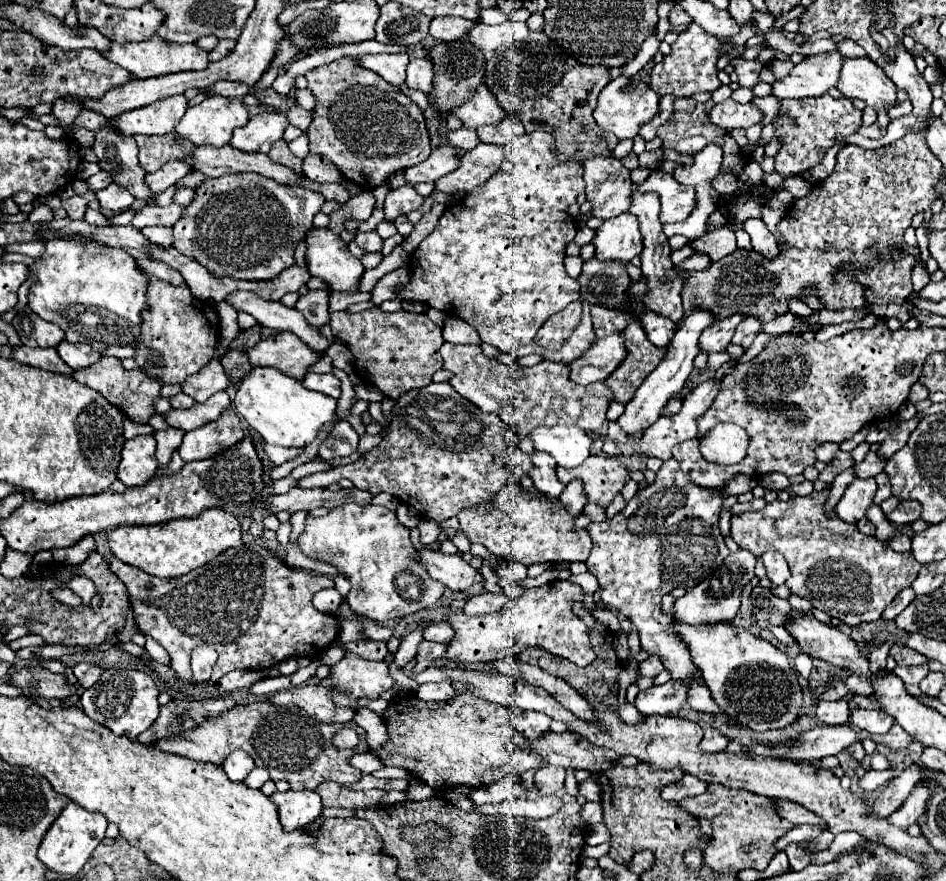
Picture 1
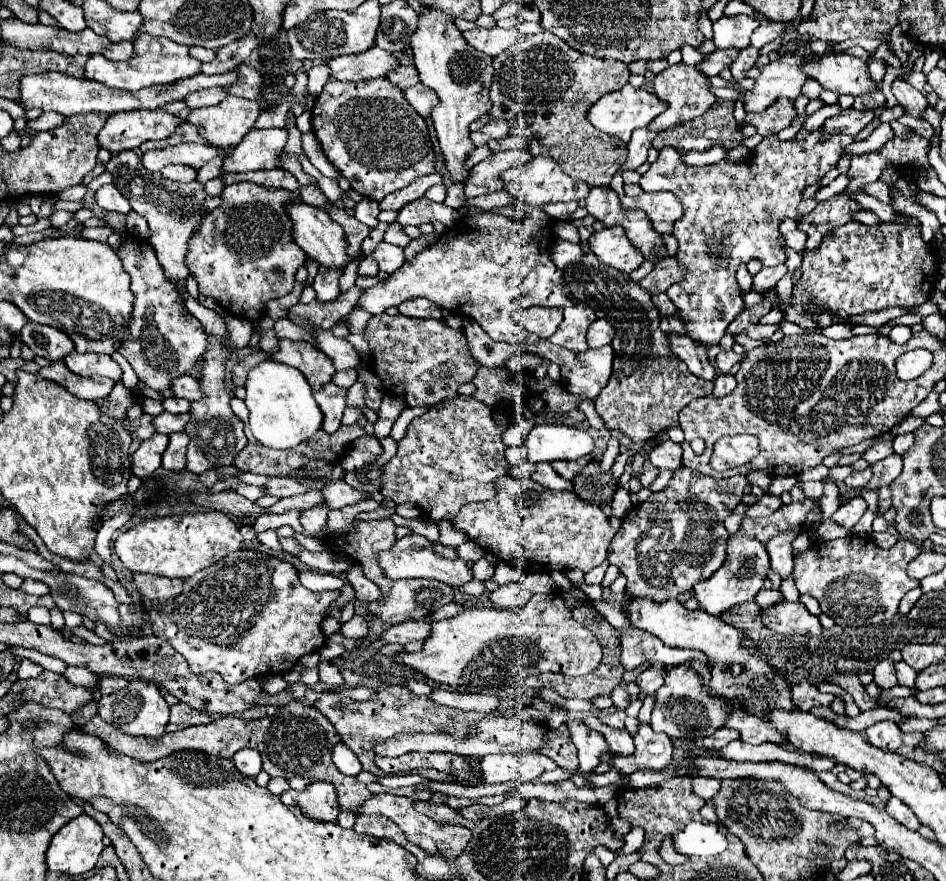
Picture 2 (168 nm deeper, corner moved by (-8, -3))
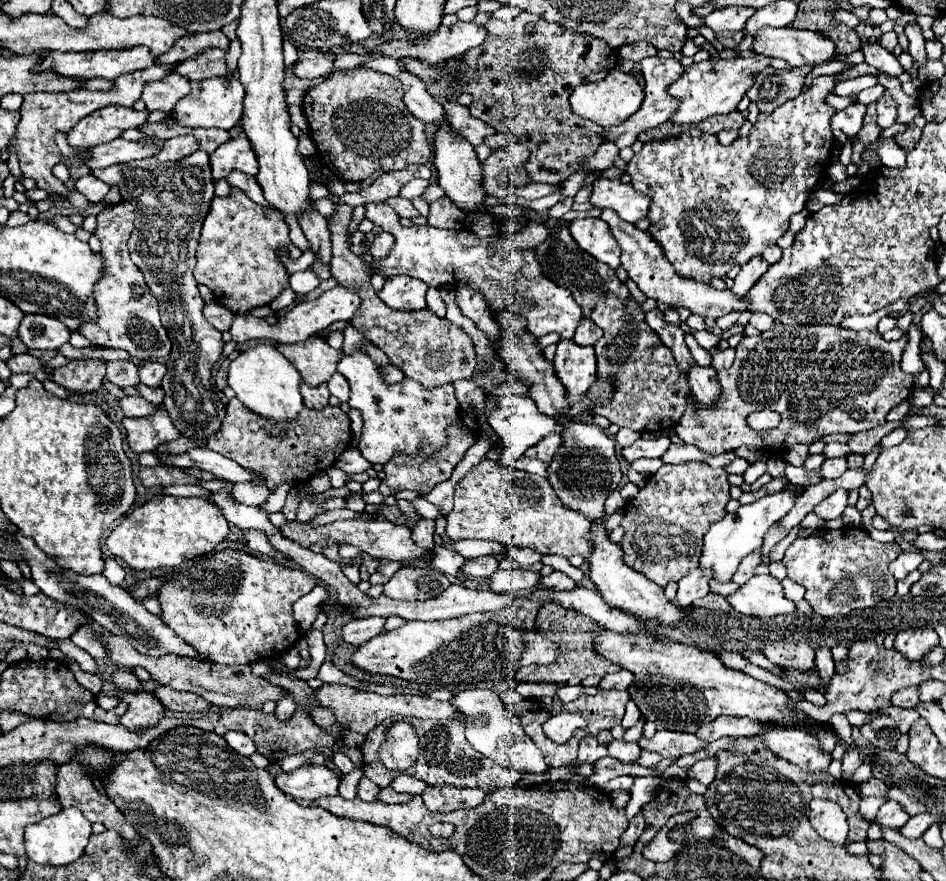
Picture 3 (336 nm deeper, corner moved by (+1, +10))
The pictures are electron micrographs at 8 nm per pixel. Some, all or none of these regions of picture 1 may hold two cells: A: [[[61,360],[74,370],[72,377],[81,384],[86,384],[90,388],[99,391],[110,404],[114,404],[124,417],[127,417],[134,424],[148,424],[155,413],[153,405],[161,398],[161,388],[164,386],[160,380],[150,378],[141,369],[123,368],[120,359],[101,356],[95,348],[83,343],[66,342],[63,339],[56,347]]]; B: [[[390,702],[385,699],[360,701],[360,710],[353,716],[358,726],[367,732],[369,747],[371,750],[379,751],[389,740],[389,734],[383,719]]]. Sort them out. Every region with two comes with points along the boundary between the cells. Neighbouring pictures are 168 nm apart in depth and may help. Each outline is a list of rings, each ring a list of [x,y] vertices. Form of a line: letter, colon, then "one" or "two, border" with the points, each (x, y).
A: two, border (102, 356), (93, 364), (74, 371)
B: two, border (361, 708), (363, 706), (367, 707), (382, 719)

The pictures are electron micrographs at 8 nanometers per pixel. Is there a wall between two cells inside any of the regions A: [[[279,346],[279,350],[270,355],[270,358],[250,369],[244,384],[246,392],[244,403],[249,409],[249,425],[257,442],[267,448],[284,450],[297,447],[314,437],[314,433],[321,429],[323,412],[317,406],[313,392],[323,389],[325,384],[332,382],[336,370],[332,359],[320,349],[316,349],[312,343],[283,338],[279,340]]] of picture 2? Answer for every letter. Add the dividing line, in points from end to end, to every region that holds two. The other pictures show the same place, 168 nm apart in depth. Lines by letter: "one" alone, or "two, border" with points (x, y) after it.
A: two, border (269, 358), (294, 366), (314, 390)

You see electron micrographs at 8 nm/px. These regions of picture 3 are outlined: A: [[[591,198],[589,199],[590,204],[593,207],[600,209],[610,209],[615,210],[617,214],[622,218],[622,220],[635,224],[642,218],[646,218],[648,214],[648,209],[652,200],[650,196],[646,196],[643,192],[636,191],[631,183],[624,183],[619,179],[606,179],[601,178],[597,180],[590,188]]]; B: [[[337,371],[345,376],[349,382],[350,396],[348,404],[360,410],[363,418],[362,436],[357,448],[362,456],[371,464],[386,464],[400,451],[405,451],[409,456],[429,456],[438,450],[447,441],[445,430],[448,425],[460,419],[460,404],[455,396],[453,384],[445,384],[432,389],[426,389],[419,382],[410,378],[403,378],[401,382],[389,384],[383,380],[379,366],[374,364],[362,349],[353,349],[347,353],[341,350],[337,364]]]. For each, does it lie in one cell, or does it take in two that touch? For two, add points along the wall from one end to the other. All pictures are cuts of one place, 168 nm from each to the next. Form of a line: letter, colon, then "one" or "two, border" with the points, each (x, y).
A: one
B: one

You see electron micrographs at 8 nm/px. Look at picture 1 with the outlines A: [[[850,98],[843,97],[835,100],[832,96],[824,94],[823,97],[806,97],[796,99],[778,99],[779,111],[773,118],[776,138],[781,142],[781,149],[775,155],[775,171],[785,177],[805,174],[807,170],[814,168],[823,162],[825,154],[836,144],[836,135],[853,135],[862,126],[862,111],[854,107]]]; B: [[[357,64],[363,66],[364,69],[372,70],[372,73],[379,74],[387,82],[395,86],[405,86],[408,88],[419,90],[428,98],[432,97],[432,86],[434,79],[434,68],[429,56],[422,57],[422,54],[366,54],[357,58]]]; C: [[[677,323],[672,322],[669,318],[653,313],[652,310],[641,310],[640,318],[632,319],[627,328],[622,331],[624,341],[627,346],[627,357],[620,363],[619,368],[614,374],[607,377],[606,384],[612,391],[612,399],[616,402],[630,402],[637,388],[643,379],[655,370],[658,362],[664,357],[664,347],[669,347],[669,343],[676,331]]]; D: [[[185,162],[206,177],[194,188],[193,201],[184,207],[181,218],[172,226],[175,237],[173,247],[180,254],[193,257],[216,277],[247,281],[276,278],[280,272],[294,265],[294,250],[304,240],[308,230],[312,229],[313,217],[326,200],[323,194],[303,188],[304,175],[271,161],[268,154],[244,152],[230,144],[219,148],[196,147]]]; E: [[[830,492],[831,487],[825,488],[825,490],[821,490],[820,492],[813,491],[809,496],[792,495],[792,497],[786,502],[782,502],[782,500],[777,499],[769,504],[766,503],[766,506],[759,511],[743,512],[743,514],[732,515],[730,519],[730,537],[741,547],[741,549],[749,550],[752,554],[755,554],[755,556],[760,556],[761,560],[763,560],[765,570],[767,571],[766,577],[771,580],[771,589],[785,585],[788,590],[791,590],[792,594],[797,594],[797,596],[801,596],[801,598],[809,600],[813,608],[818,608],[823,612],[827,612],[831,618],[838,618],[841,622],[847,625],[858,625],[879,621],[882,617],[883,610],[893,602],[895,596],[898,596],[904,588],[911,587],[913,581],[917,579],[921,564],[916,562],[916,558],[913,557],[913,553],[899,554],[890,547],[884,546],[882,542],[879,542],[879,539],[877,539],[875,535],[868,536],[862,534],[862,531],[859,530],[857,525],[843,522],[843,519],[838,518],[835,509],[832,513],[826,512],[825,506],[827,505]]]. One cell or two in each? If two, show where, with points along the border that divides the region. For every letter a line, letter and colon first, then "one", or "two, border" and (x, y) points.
A: one
B: two, border (409, 54), (405, 68), (406, 84)
C: two, border (640, 317), (642, 331), (646, 337), (653, 344), (663, 349)
D: two, border (206, 177), (217, 177), (232, 172), (253, 171), (275, 179), (283, 185), (302, 188)
E: two, border (760, 556), (767, 550), (776, 550), (782, 555), (789, 571), (785, 584)

